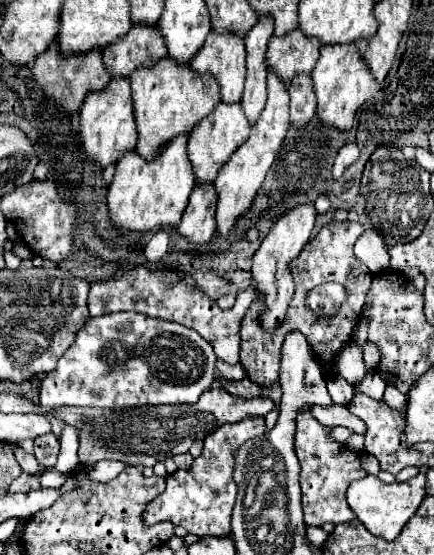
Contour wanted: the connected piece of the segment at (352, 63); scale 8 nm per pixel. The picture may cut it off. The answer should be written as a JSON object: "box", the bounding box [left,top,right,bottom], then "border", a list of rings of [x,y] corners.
{"box":[312,43,380,129],"border":[[[356,43],[322,47],[320,59],[312,71],[312,81],[318,97],[320,121],[328,127],[338,127],[338,129],[350,129],[354,123],[356,109],[362,103],[366,103],[370,97],[374,97],[380,89],[374,75],[370,75],[370,67],[366,65],[366,59],[360,55]]]}

